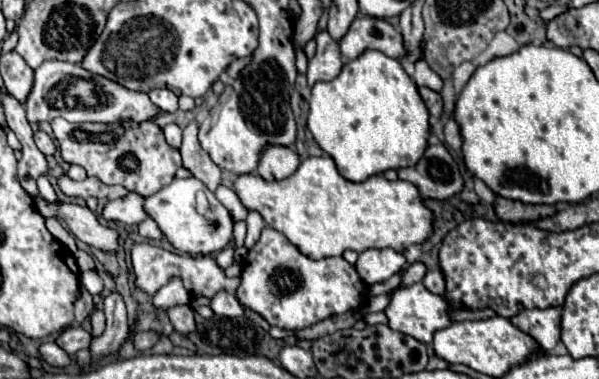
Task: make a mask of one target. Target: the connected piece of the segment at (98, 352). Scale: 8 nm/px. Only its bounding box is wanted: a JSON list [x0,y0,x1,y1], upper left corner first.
[91,292,129,358]

